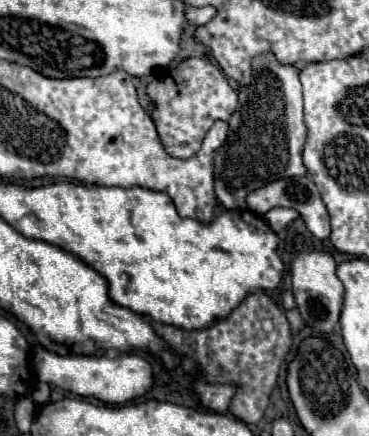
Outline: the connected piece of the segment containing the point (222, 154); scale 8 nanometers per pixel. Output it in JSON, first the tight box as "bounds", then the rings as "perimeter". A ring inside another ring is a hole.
{"bounds":[214,54,306,210],"perimeter":[[[258,54],[252,62],[254,80],[248,86],[248,102],[230,118],[232,132],[214,156],[214,188],[228,208],[246,210],[246,196],[266,182],[286,176],[304,176],[302,148],[306,126],[302,120],[302,86],[298,68],[280,64],[274,54]]]}

